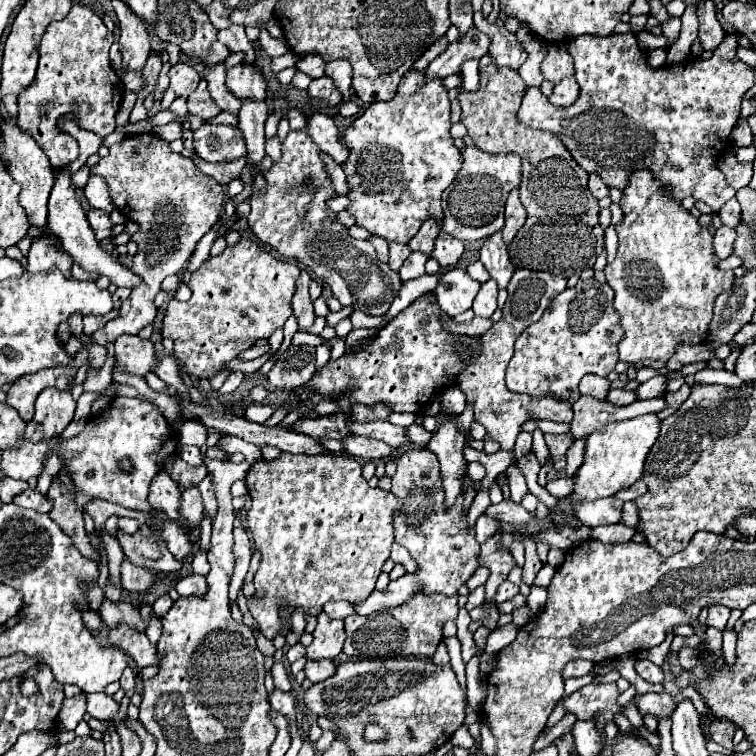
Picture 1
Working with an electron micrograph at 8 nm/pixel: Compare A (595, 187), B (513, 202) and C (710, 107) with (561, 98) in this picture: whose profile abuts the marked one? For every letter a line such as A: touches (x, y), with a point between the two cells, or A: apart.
A: apart
B: apart
C: touches (568, 104)

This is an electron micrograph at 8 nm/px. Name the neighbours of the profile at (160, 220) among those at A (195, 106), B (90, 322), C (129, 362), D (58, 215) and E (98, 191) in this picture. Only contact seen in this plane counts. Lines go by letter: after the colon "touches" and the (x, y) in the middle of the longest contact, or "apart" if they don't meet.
A: apart
B: touches (107, 323)
C: touches (125, 333)
D: touches (137, 276)
E: touches (107, 186)

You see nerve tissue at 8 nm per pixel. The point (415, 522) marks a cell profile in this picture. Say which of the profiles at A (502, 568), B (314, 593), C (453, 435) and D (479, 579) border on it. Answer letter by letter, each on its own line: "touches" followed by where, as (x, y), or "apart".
A: touches (478, 556)
B: touches (393, 514)
C: touches (440, 481)
D: touches (472, 574)

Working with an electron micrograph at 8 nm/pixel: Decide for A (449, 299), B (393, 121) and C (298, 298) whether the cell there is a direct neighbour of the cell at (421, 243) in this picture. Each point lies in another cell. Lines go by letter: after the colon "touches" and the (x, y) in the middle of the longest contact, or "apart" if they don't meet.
A: apart
B: touches (421, 225)
C: apart

